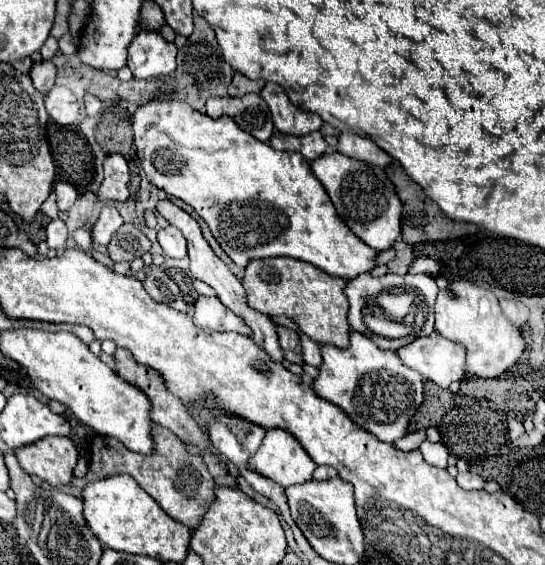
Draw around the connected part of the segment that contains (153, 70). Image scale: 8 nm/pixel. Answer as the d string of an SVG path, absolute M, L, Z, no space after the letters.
M140 31L128 45L128 67L136 79L170 75L176 69L176 45L164 41L156 31Z

